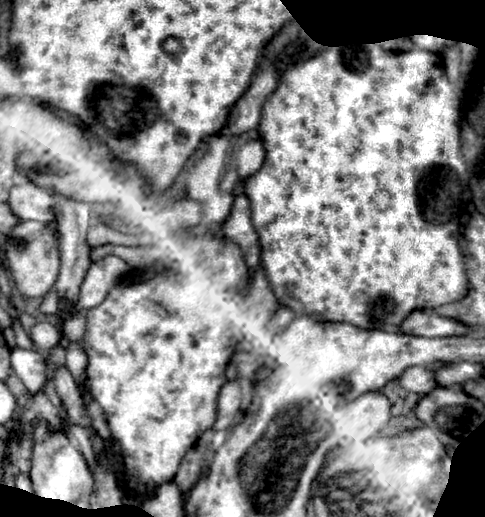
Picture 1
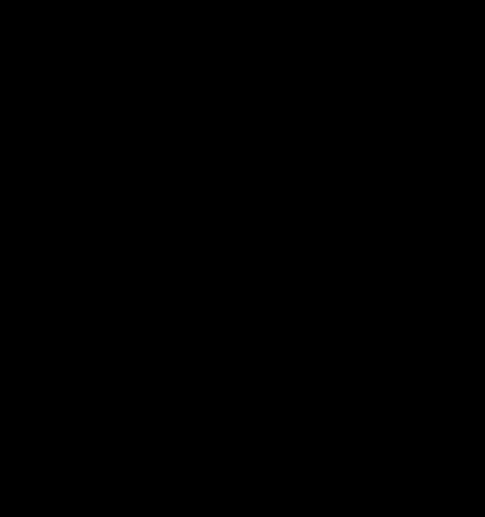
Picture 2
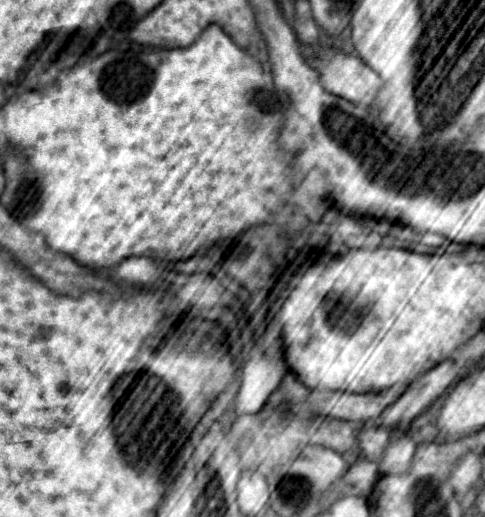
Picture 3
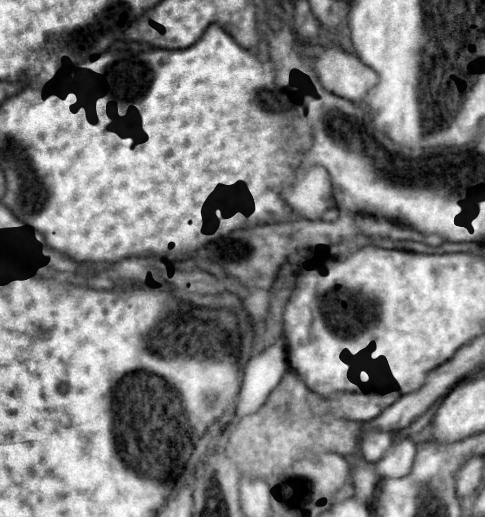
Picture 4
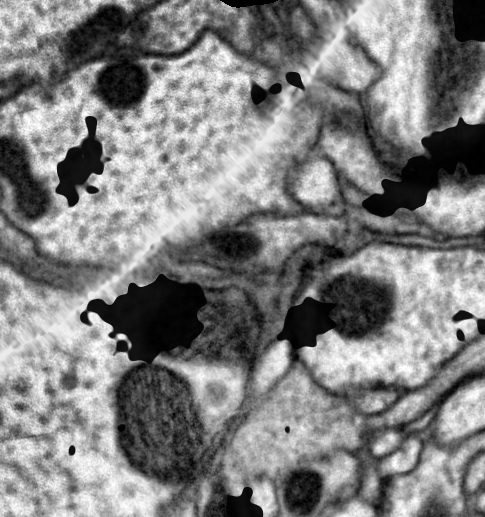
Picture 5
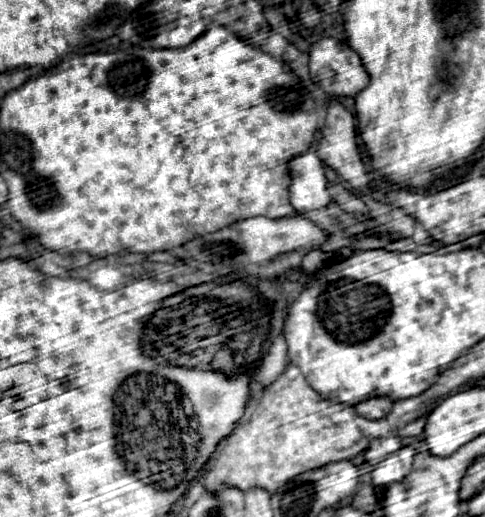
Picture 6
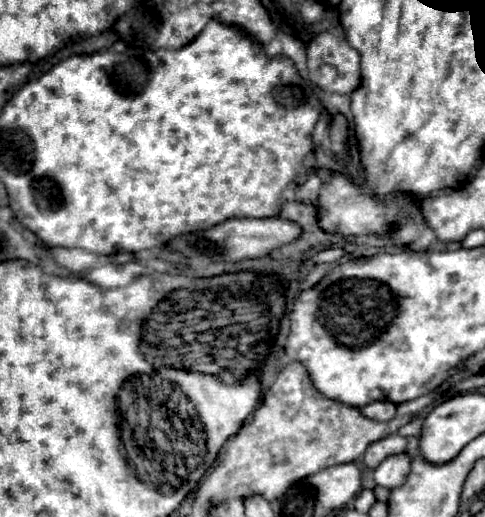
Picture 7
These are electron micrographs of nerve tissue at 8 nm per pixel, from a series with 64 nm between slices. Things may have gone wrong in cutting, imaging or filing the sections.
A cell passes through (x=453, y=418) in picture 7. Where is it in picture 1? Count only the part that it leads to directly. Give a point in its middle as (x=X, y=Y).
(x=62, y=482)

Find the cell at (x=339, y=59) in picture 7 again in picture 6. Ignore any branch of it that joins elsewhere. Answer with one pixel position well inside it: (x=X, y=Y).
(x=339, y=70)

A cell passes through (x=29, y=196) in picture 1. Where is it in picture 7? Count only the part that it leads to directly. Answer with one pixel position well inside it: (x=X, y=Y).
(x=259, y=512)

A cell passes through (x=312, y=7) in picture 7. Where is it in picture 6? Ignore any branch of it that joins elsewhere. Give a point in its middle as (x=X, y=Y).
(x=308, y=14)

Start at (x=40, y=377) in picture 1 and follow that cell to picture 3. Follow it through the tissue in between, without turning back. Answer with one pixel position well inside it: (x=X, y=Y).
(x=397, y=459)

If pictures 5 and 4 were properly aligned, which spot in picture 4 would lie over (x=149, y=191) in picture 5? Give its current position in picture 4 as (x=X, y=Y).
(x=155, y=185)

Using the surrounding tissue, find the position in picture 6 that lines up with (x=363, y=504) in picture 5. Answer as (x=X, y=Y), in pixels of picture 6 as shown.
(x=357, y=510)

